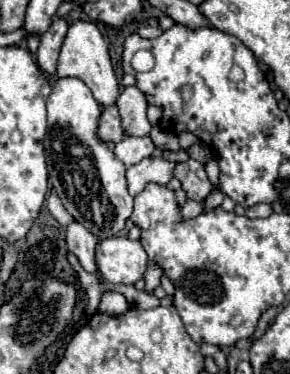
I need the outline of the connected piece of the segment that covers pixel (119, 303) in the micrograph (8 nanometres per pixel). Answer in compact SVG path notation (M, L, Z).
M104 291L100 297L98 311L106 315L124 315L124 311L130 311L130 303L118 291Z

